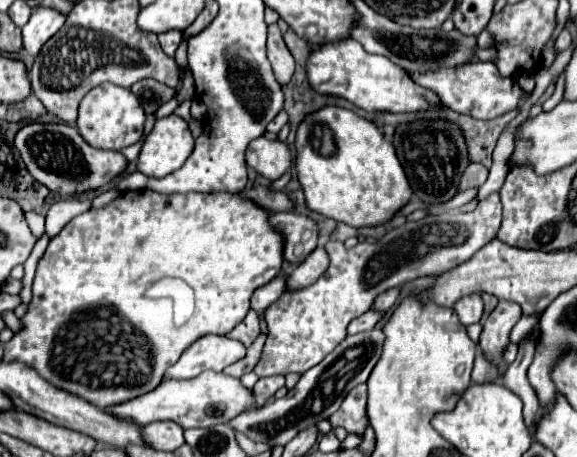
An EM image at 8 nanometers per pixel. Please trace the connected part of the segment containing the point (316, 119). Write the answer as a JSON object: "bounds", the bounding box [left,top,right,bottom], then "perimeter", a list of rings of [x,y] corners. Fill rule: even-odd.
{"bounds":[295,107,413,229],"perimeter":[[[323,107],[321,111],[309,115],[297,129],[295,147],[297,147],[297,161],[295,161],[297,179],[305,191],[307,207],[337,223],[347,223],[355,229],[383,225],[391,221],[397,215],[397,211],[409,203],[413,195],[393,145],[383,139],[383,135],[371,121],[355,115],[353,111],[341,107]]]}

